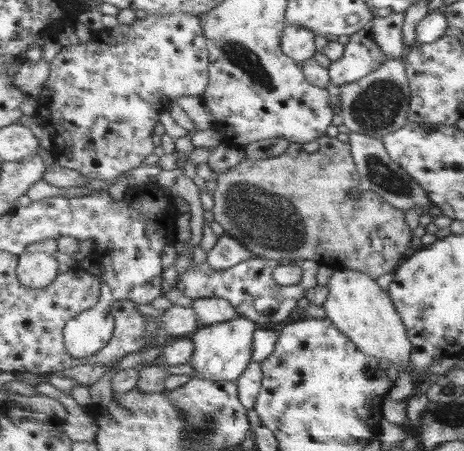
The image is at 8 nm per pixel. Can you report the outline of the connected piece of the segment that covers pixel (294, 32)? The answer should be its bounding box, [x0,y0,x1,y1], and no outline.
[282,24,316,66]

